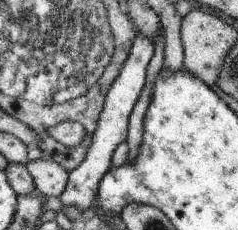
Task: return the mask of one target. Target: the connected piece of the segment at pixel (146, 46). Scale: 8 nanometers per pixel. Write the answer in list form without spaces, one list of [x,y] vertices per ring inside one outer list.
[[[136,33],[119,74],[115,77],[107,94],[104,96],[104,103],[84,159],[75,169],[68,172],[66,185],[61,196],[58,197],[62,205],[74,206],[86,213],[90,205],[95,201],[97,185],[102,176],[110,169],[114,149],[117,145],[126,141],[128,118],[145,84],[145,69],[147,69],[153,50],[153,43]]]

